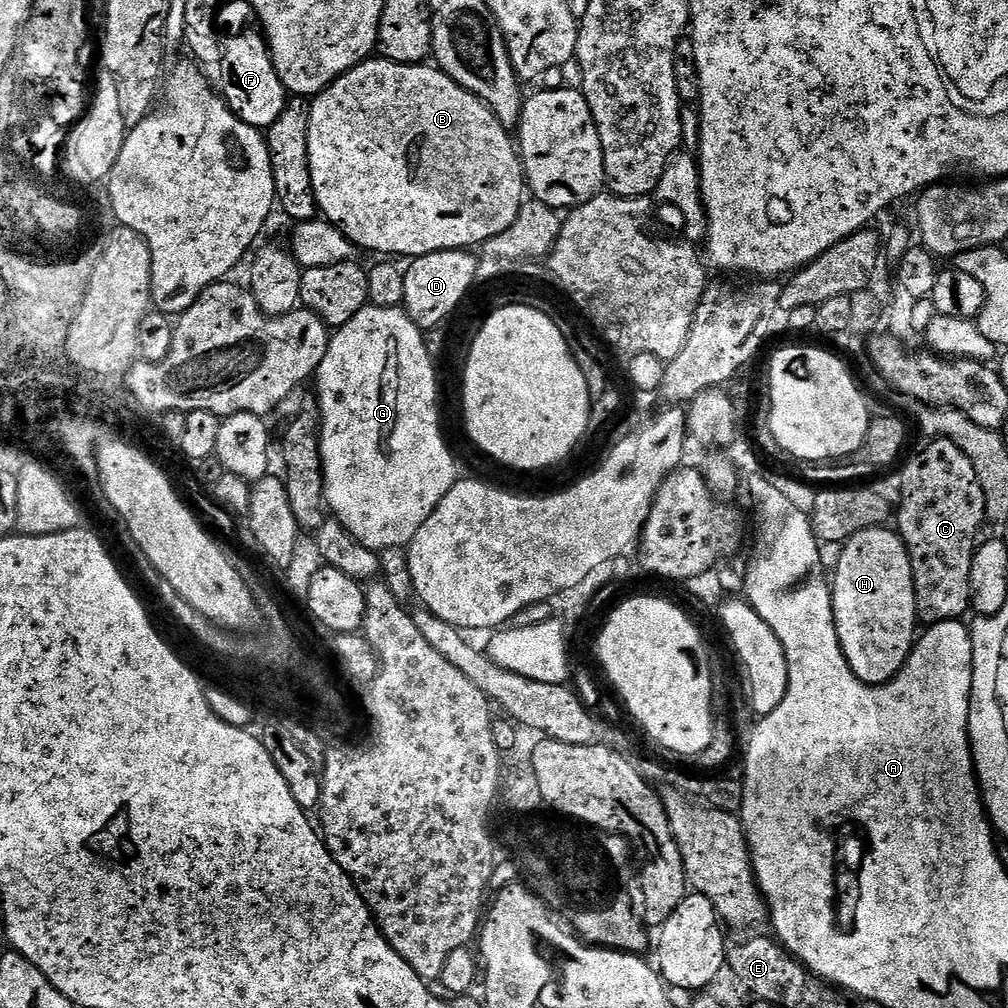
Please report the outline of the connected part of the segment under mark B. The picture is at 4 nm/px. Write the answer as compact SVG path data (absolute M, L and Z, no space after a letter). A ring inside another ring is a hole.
M369 58L355 64L349 72L345 72L315 97L308 110L308 165L319 215L339 228L357 249L381 252L384 258L415 258L435 252L472 250L475 244L476 247L483 246L490 238L506 231L522 207L522 172L518 167L518 152L513 137L512 140L508 137L507 130L500 125L499 118L492 111L480 97L465 90L461 84L456 84L431 63L399 64L383 58Z

